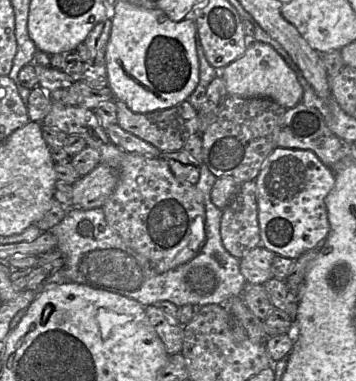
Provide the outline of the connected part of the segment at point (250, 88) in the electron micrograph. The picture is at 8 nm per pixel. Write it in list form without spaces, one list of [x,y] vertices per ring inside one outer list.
[[[253,41],[246,52],[237,60],[219,71],[224,80],[229,96],[245,98],[269,98],[285,107],[293,108],[301,103],[303,88],[296,73],[286,64],[284,59],[268,44]]]

